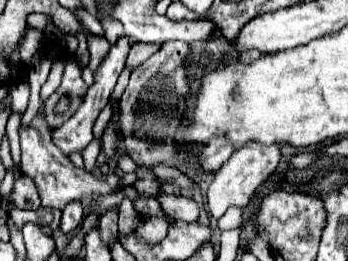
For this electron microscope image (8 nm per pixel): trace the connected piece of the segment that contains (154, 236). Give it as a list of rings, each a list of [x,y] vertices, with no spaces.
[[[148,218],[148,220],[140,222],[140,226],[136,228],[136,236],[148,244],[162,242],[166,238],[166,234],[168,234],[168,224],[162,218]]]

